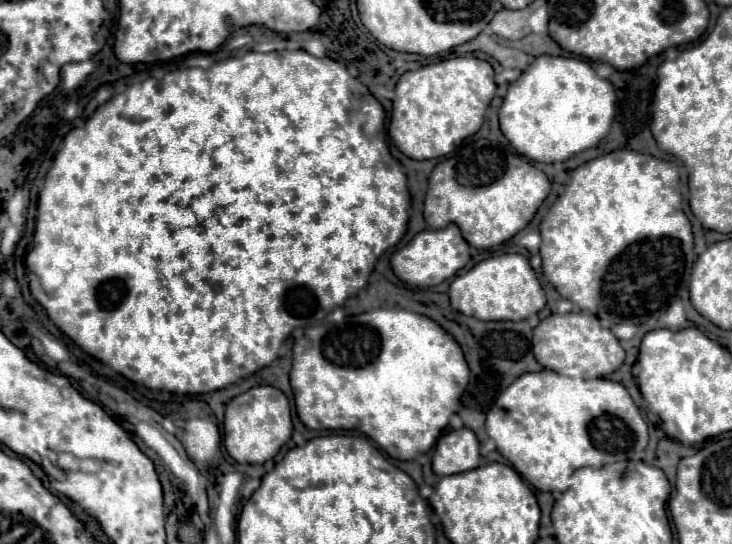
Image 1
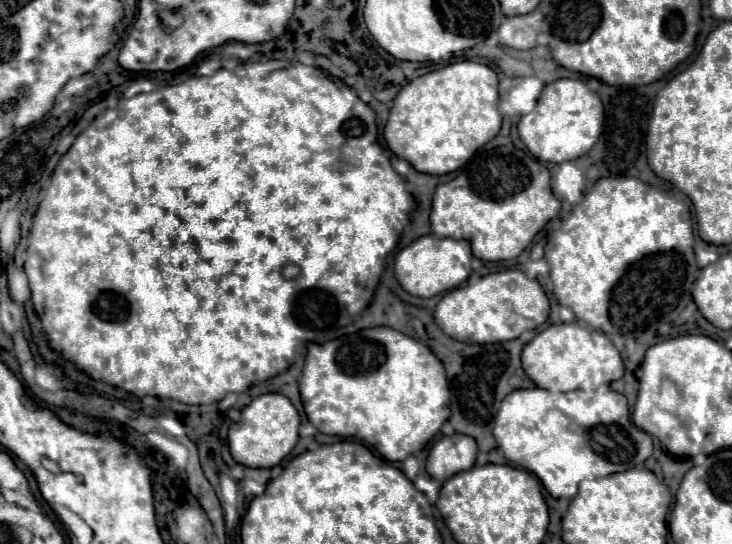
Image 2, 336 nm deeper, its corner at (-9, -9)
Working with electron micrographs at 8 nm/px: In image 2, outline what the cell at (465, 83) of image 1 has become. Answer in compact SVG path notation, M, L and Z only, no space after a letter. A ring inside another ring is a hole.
M457 61L449 63L437 71L431 71L427 75L421 75L413 81L409 81L393 99L393 107L387 119L387 125L383 129L383 137L389 145L389 149L407 159L419 173L429 175L445 175L459 167L463 167L473 153L489 143L501 129L501 113L497 109L499 105L499 93L497 93L497 73L481 63L475 61Z

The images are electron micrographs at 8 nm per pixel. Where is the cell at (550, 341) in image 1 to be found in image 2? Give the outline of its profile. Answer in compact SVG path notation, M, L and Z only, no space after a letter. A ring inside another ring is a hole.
M559 323L549 325L545 331L537 333L521 353L523 371L541 389L549 391L573 391L573 389L597 389L609 385L623 377L623 359L611 339L585 327L581 323Z

